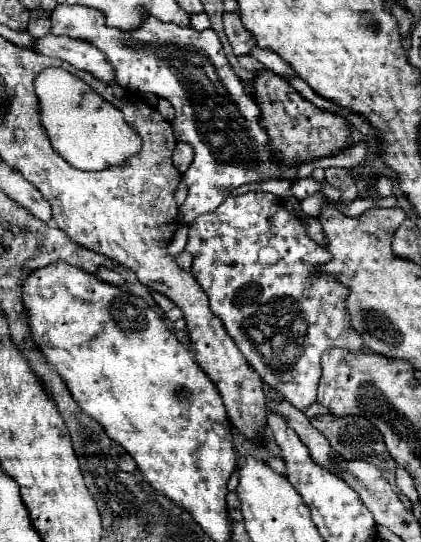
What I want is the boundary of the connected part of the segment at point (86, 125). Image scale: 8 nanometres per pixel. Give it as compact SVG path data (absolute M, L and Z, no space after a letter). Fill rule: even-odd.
M44 69L34 83L44 131L72 167L82 171L102 171L128 161L140 151L142 139L126 125L120 109L104 101L84 81L64 69Z

